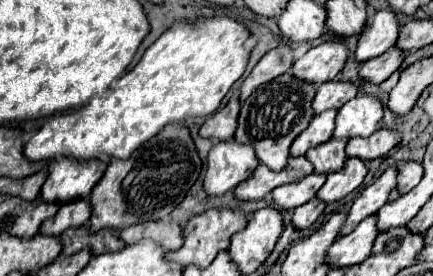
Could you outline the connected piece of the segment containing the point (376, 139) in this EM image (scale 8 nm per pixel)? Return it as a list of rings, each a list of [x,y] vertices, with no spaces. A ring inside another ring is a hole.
[[[376,130],[368,138],[354,138],[346,144],[346,158],[360,158],[362,162],[370,162],[388,154],[400,142],[400,134],[392,130]]]

